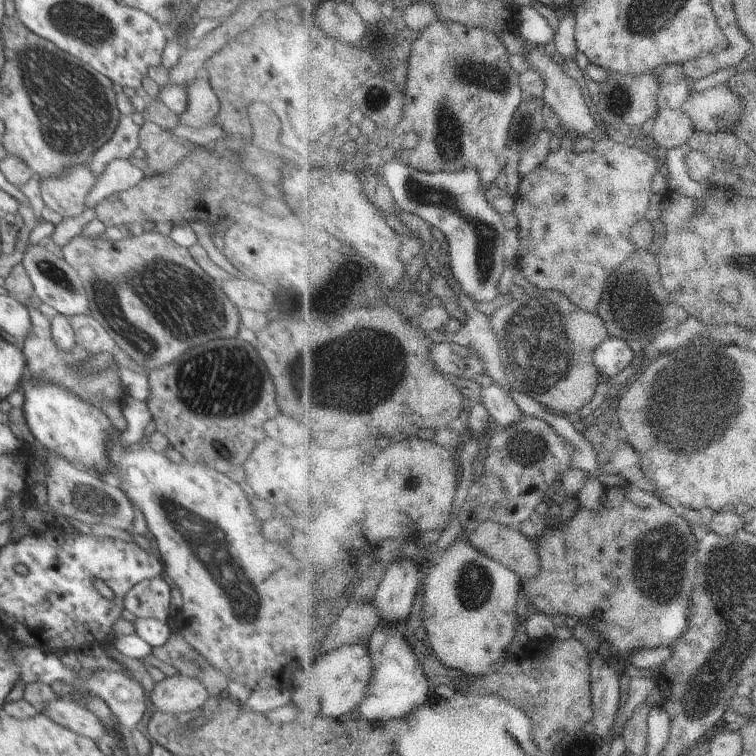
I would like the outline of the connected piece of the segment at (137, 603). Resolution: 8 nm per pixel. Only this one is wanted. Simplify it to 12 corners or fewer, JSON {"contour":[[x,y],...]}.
{"contour":[[143,580],[122,602],[136,618],[167,622],[172,585]]}

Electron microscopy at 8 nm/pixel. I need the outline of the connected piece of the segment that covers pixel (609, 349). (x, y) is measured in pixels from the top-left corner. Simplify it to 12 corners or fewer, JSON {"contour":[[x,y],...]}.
{"contour":[[609,336],[597,350],[601,374],[618,380],[636,353],[627,339]]}

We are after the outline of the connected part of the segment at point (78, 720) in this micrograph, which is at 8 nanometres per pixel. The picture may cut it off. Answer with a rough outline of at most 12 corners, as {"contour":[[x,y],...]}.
{"contour":[[70,699],[41,705],[38,712],[96,740],[106,728]]}

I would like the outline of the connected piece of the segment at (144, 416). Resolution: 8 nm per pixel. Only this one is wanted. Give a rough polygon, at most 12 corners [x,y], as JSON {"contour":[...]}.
{"contour":[[124,396],[128,423],[120,434],[128,448],[141,440],[153,417],[146,401]]}

